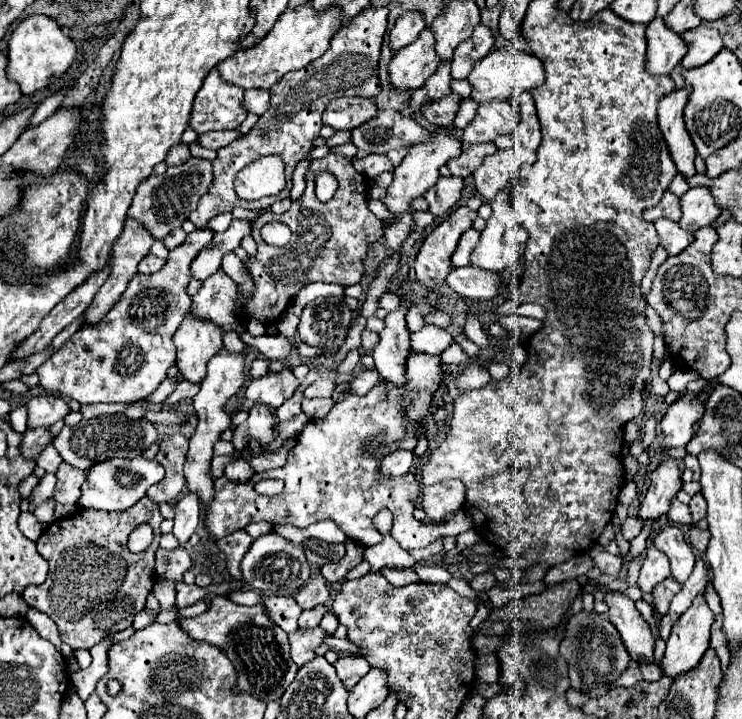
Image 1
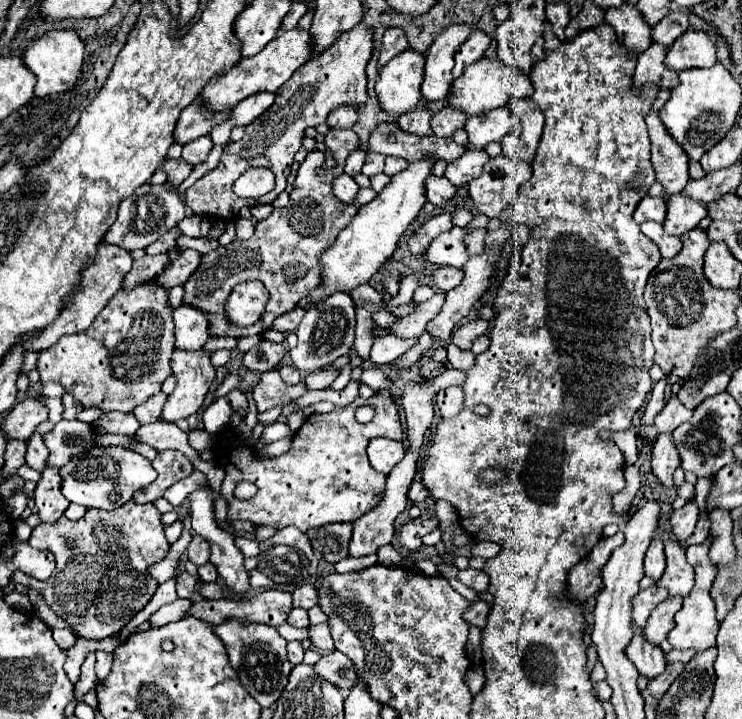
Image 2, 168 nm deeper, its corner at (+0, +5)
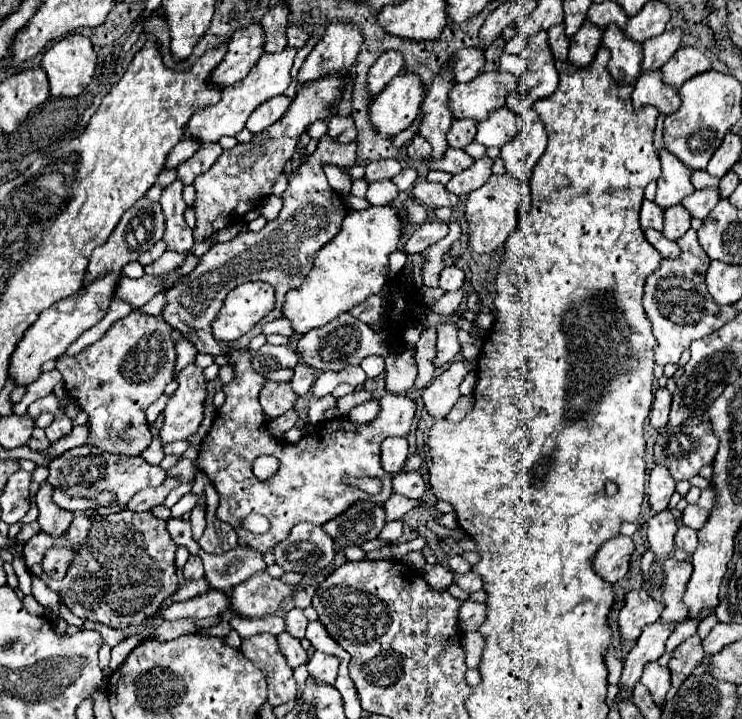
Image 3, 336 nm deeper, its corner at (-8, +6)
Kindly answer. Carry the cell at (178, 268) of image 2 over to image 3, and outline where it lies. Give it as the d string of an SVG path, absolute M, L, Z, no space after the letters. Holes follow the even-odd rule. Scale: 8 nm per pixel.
M142 276L138 280L132 278L120 278L112 298L116 300L124 300L128 302L132 308L140 308L144 306L152 296L156 296L158 292L162 292L162 284L158 276Z

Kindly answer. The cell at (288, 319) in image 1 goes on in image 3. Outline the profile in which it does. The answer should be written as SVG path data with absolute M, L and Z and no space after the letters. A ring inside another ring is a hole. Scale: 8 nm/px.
M278 318L270 324L264 324L262 326L262 334L264 336L270 336L270 334L282 334L282 336L292 336L292 328L290 328L290 322L286 322L286 318Z

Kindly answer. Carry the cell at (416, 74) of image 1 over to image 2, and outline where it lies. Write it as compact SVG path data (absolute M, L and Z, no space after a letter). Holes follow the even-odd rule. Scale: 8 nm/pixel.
M414 49L402 51L398 57L390 59L382 69L380 69L380 79L376 83L376 93L380 99L380 105L384 111L392 113L406 113L414 109L420 101L420 85L424 77L424 65L426 65L426 55L424 53L414 53Z

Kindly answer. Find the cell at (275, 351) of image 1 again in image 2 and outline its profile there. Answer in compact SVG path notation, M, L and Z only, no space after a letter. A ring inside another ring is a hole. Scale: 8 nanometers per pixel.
M264 339L258 347L250 349L250 351L244 355L244 365L246 365L248 369L252 369L252 371L264 373L264 371L274 369L274 367L280 363L280 359L284 357L284 353L286 353L284 345Z

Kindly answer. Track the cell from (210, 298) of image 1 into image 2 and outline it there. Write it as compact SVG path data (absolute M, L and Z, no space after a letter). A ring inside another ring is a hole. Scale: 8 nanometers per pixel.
M182 303L174 309L174 325L176 347L180 349L200 349L210 335L210 323L206 313L188 303Z

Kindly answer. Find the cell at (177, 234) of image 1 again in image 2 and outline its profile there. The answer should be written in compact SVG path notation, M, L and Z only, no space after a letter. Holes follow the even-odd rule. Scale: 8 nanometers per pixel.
M174 227L174 229L170 229L166 235L162 235L162 237L158 237L152 245L148 245L146 247L146 253L148 255L158 255L158 253L168 253L172 247L174 247L174 243L176 243L176 239L182 235L182 231L178 229L178 227Z

